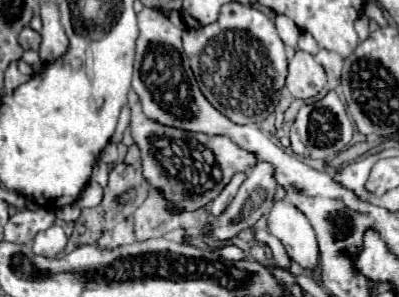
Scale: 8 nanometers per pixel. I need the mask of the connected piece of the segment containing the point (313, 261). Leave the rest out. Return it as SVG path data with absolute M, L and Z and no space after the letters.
M285 200L273 202L267 224L269 232L283 242L293 262L297 262L305 270L313 270L319 266L317 236L301 210L293 208L293 204Z

